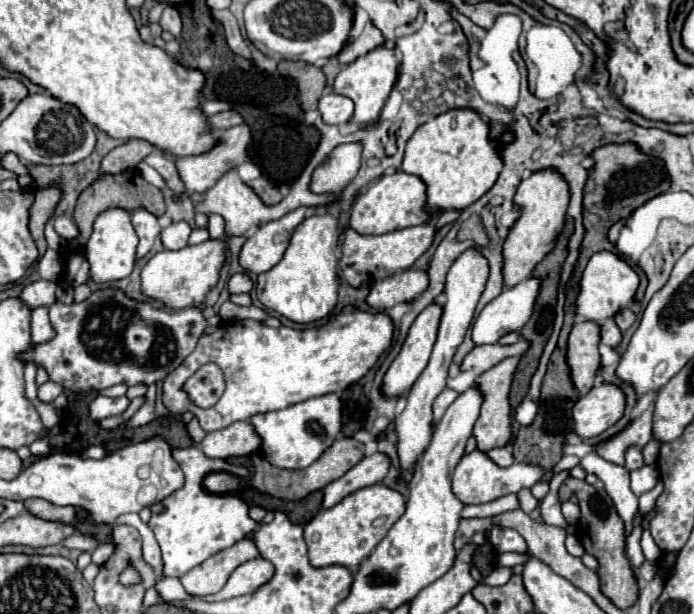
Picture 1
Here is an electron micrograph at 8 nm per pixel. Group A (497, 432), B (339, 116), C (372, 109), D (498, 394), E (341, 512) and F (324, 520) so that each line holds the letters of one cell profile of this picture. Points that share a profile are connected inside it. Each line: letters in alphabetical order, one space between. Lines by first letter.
A D
B
C
E F

